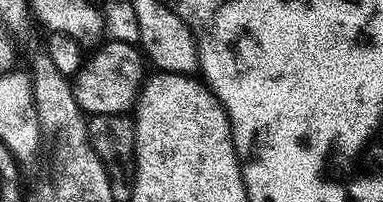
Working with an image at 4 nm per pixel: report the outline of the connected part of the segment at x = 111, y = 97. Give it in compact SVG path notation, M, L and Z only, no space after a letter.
M108 40L94 51L98 52L82 65L72 81L75 98L82 112L89 116L124 116L132 113L147 79L147 61L137 44L128 44L125 40Z

